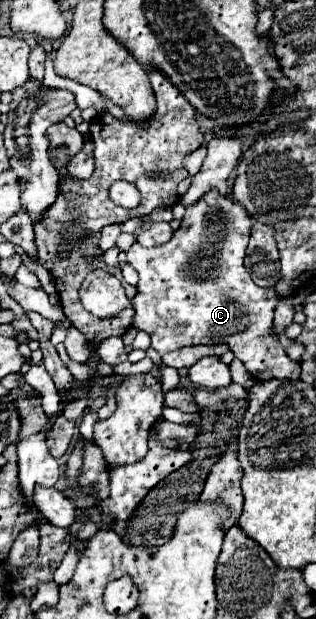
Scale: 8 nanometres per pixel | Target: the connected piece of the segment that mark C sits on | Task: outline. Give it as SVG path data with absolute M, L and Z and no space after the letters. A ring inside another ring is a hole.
M212 190L206 194L206 198L202 198L202 202L186 208L182 226L174 232L170 242L158 248L144 248L134 242L126 254L126 262L138 272L138 294L132 300L136 310L132 326L136 330L148 332L152 338L152 348L160 354L180 350L184 346L226 344L256 380L296 380L300 376L300 362L288 358L286 350L280 346L278 334L272 332L274 310L280 302L280 294L273 288L256 286L244 268L250 226L252 220L246 208L232 206L226 196L220 196L218 190Z

